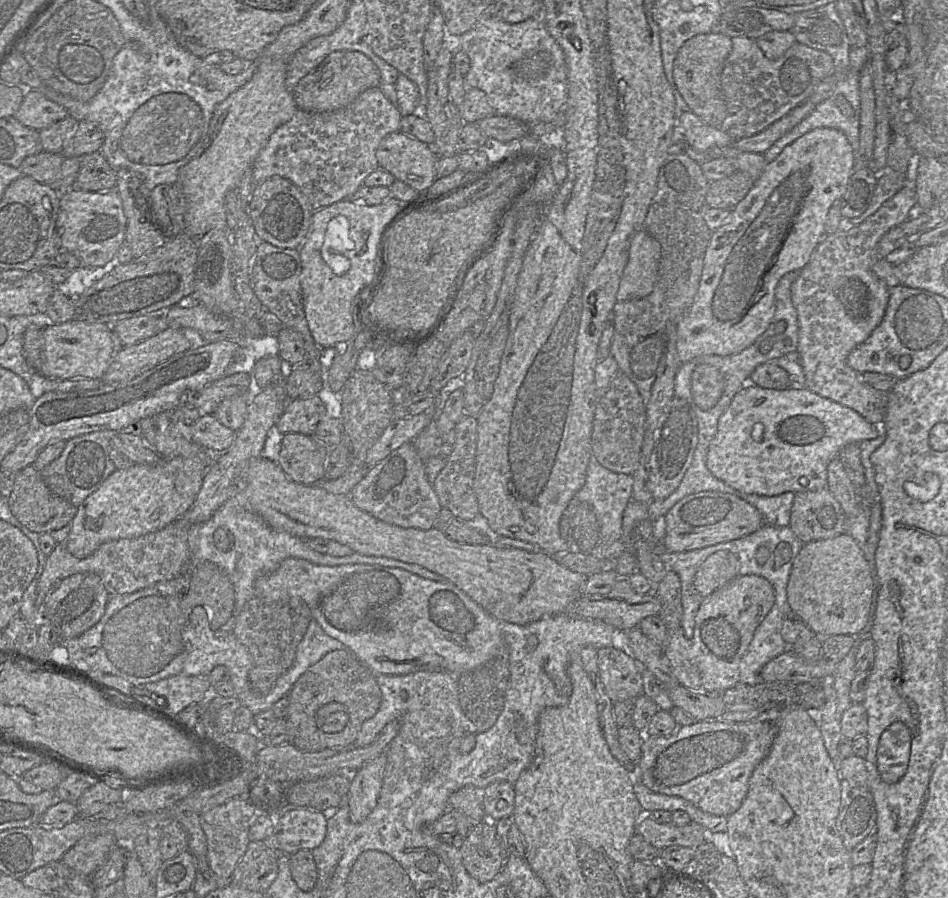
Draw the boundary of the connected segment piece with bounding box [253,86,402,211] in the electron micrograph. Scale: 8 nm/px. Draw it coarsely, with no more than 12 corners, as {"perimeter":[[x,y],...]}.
{"perimeter":[[378,86],[339,110],[298,109],[253,164],[284,177],[314,211],[379,168],[399,131]]}

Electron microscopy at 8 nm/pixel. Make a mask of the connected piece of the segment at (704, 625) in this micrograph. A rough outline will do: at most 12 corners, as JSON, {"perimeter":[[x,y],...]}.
{"perimeter":[[738,575],[703,599],[692,648],[704,691],[740,682],[774,602]]}

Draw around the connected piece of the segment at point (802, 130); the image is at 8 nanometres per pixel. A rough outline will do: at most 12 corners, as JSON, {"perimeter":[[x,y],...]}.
{"perimeter":[[851,46],[833,95],[779,138],[766,163],[804,134],[833,128],[860,145],[859,73],[868,47]]}

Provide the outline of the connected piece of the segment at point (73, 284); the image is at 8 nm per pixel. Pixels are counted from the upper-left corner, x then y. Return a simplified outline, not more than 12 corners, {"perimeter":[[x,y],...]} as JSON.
{"perimeter":[[116,255],[102,267],[80,266],[57,285],[76,301],[118,264]]}

